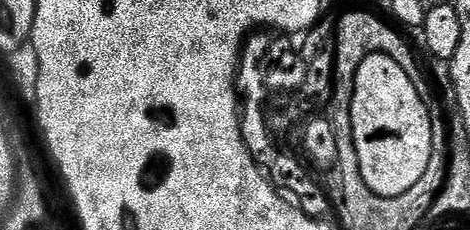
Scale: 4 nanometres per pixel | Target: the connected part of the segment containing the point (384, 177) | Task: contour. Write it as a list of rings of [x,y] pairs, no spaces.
[[[386,54],[368,55],[356,71],[354,83],[351,121],[360,175],[376,195],[381,197],[404,195],[412,191],[416,183],[420,183],[432,158],[433,127],[428,107],[424,99],[420,99],[420,91],[416,91],[416,87],[412,85],[403,68]]]

